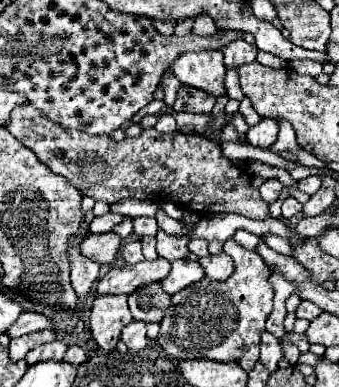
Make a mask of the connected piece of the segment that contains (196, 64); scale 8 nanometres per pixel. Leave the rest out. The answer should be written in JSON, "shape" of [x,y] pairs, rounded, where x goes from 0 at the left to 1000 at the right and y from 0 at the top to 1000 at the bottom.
{"shape":[[[619,127],[619,132],[531,142],[507,163],[507,178],[519,204],[531,204],[555,225],[596,230],[625,251],[667,245],[667,225],[661,225],[667,173],[655,163],[649,132]]]}

